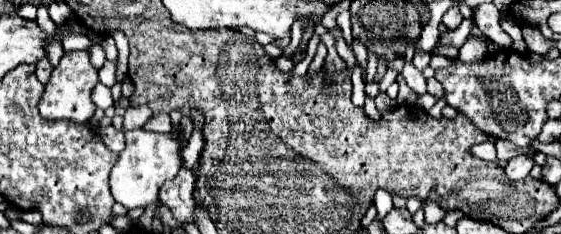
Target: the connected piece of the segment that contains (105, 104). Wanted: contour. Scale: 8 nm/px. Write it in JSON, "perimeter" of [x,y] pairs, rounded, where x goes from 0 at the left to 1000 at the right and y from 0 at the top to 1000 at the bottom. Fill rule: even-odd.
{"perimeter":[[[175,355],[175,363],[168,372],[168,389],[164,389],[164,432],[171,440],[171,457],[178,457],[178,466],[193,466],[193,457],[203,440],[200,397],[196,397],[196,372]]]}

